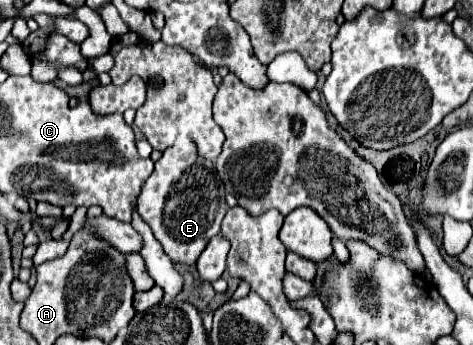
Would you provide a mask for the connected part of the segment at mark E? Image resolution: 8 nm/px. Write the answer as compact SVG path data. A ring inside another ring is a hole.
M178 138L174 146L166 148L156 162L152 176L138 198L138 214L152 228L164 252L182 264L194 264L210 238L220 232L222 218L228 210L224 184L218 178L214 164L198 154L192 138Z

